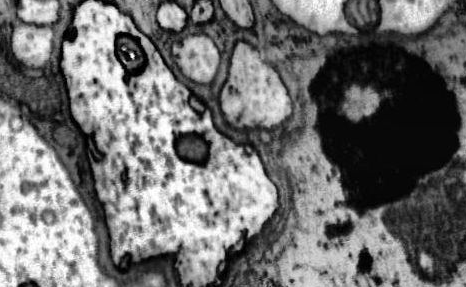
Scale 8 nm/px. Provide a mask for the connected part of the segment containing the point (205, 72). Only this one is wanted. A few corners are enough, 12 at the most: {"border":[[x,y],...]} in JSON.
{"border":[[208,35],[172,45],[184,77],[210,85],[220,51]]}

